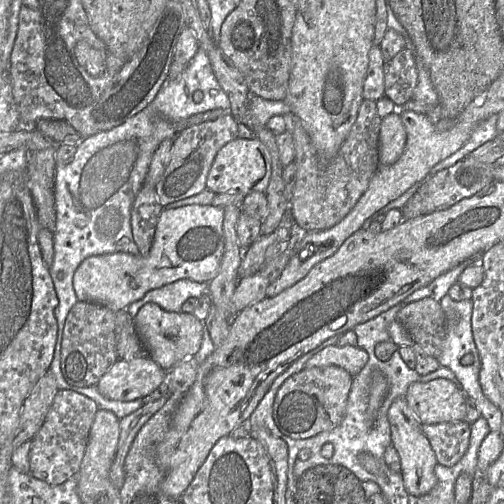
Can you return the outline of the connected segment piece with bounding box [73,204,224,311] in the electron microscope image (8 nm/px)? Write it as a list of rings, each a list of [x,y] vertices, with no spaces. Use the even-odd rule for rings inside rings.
[[[186,205],[163,209],[147,256],[125,252],[91,256],[80,263],[73,277],[78,301],[89,301],[113,311],[125,310],[150,290],[180,279],[209,283],[218,273],[224,251],[224,207]]]

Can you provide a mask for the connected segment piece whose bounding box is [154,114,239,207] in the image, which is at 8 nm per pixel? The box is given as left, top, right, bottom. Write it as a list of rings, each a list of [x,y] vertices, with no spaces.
[[[226,114],[215,120],[189,126],[176,134],[171,141],[169,162],[154,187],[162,207],[207,189],[206,180],[214,158],[225,144],[238,138],[238,123],[231,114]]]

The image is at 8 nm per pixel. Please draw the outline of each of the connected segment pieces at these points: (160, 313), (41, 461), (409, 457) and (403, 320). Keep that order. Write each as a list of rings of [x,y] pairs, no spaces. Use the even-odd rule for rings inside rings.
[[[148,302],[139,309],[134,320],[149,357],[165,371],[170,371],[177,364],[195,356],[201,347],[205,325],[193,313],[168,312],[159,305]]]
[[[58,390],[41,428],[31,440],[30,475],[50,485],[60,485],[76,475],[97,411],[92,399],[70,390]]]
[[[398,397],[393,401],[387,417],[390,424],[391,445],[399,454],[401,474],[407,493],[415,497],[428,494],[437,484],[434,469],[438,462],[429,440],[421,430],[422,424],[409,408],[405,397]]]
[[[426,297],[406,304],[398,311],[397,320],[428,355],[435,359],[440,356],[447,333],[440,301]]]

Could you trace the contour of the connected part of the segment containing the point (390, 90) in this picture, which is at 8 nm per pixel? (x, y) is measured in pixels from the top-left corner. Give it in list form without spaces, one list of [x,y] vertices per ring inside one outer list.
[[[406,47],[384,63],[384,96],[397,107],[412,99],[418,82],[413,53]]]

